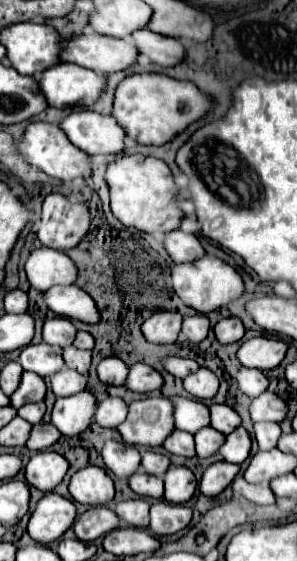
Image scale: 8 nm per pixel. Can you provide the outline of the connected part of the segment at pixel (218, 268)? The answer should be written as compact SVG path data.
M201 256L195 262L185 262L185 264L173 264L171 268L171 278L173 278L173 290L175 294L191 308L195 308L201 314L209 314L217 308L227 306L231 300L239 298L243 294L243 280L241 276L225 264L221 258L215 256Z

